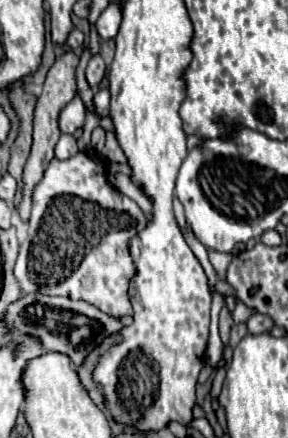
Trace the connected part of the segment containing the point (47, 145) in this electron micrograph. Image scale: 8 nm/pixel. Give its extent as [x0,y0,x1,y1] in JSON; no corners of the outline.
[20,50,78,220]

